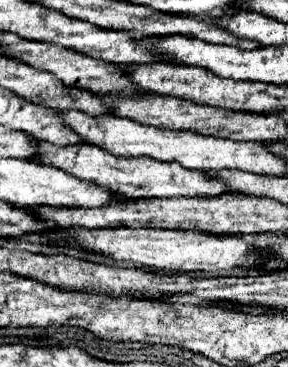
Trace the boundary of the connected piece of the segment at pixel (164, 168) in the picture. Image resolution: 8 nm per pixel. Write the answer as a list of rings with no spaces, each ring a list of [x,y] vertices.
[[[39,140],[39,152],[43,152],[43,164],[61,168],[63,172],[99,184],[119,192],[123,198],[173,198],[173,196],[217,196],[229,192],[223,182],[207,178],[203,172],[187,170],[177,162],[159,162],[153,158],[117,158],[93,144],[73,144],[67,148],[55,148],[53,144]]]

